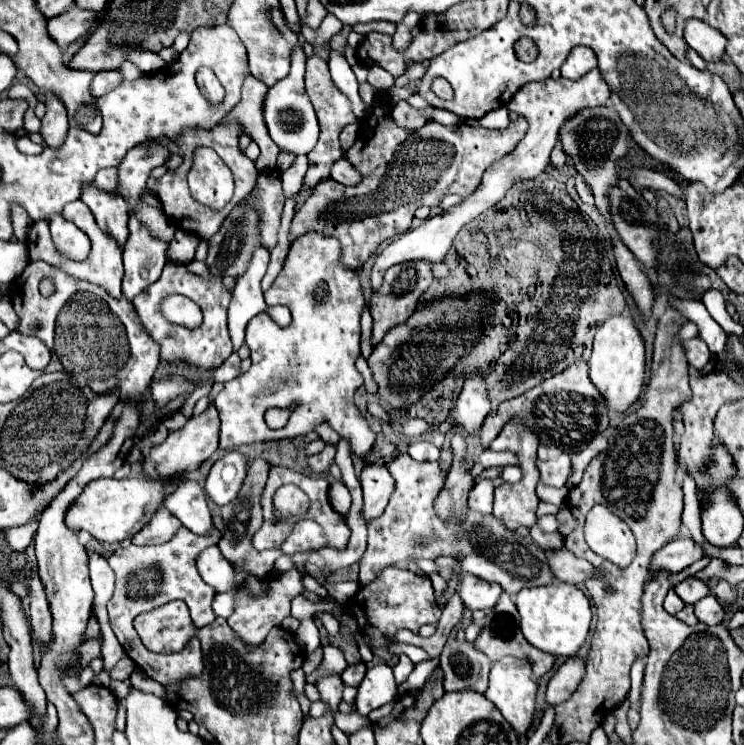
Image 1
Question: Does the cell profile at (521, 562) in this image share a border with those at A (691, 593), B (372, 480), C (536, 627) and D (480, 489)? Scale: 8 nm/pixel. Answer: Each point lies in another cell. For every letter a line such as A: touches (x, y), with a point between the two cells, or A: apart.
A: apart
B: touches (391, 493)
C: touches (533, 587)
D: touches (478, 511)

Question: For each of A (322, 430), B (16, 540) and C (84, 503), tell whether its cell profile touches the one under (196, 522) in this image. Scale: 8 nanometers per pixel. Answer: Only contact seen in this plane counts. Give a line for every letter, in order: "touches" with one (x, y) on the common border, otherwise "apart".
A: apart
B: apart
C: touches (169, 492)

